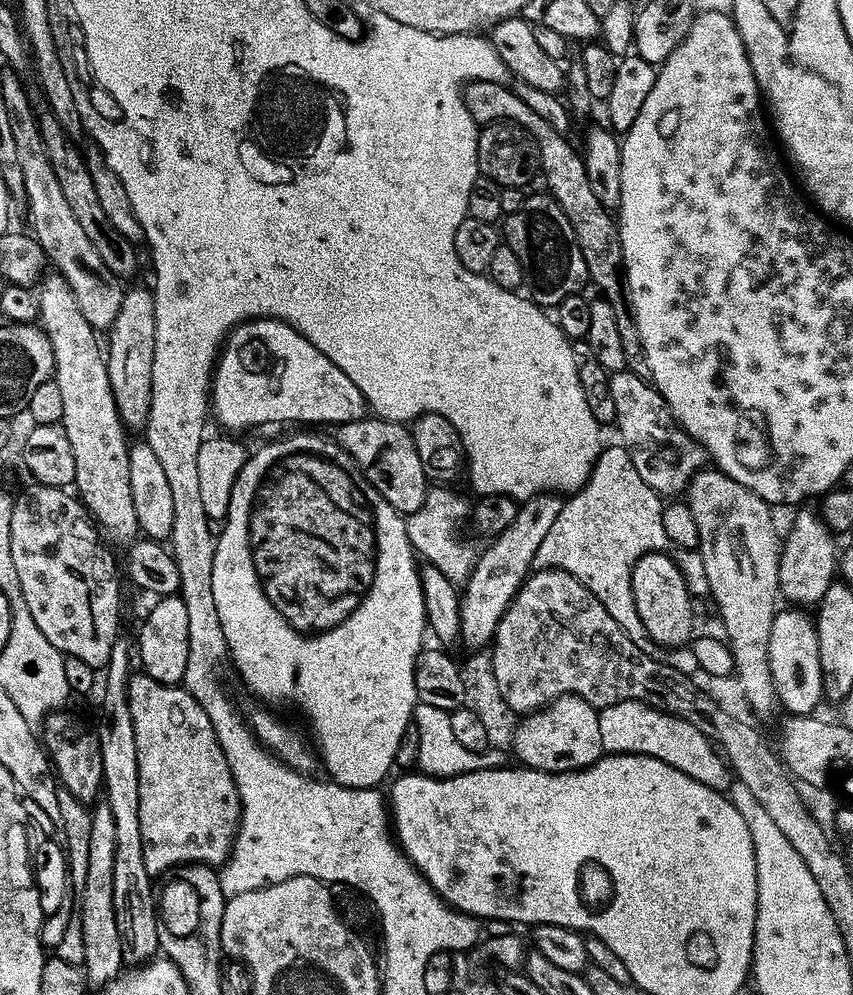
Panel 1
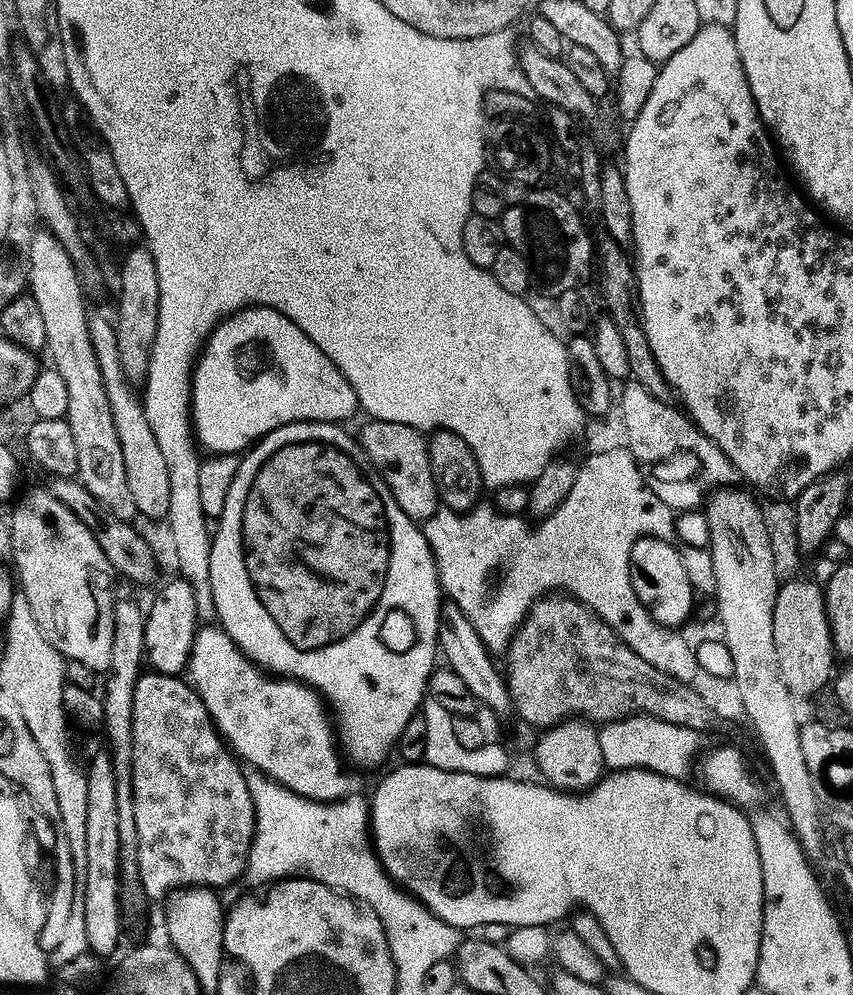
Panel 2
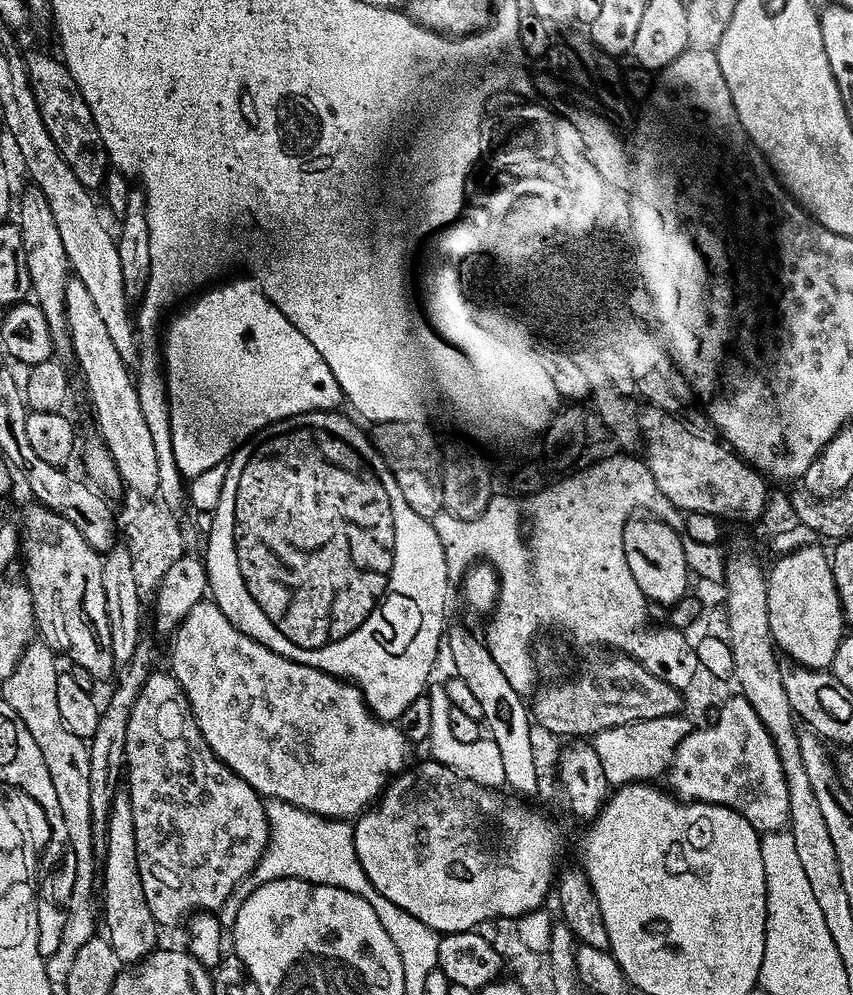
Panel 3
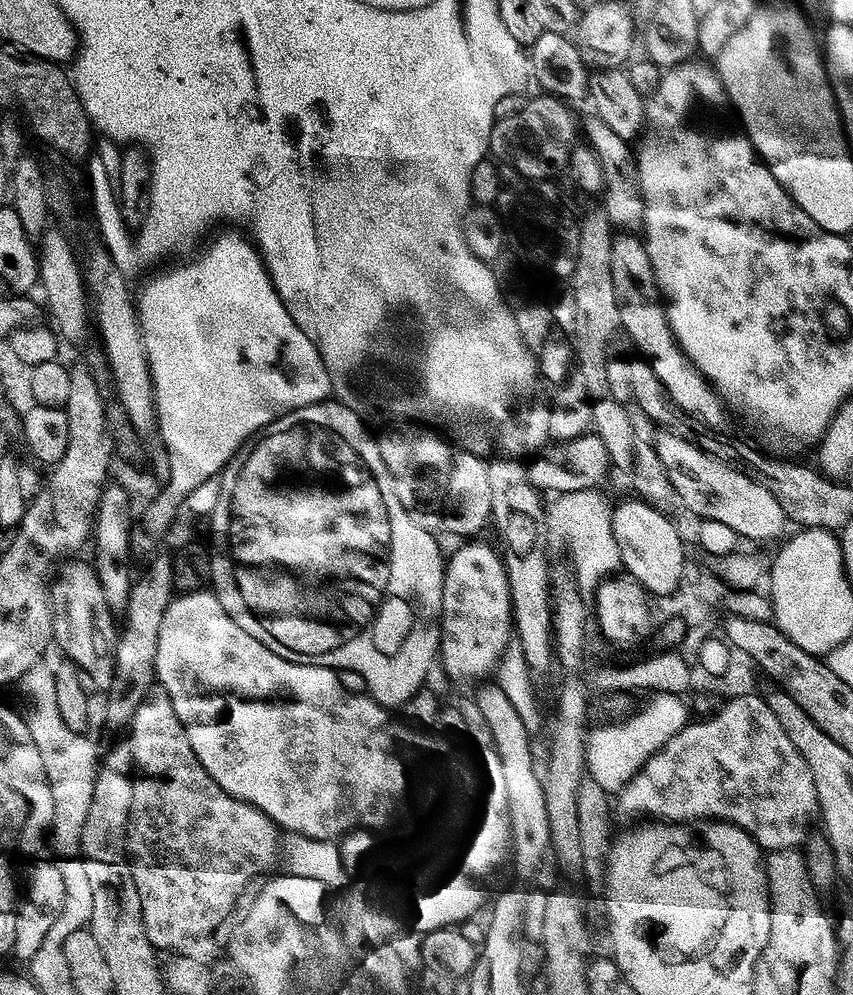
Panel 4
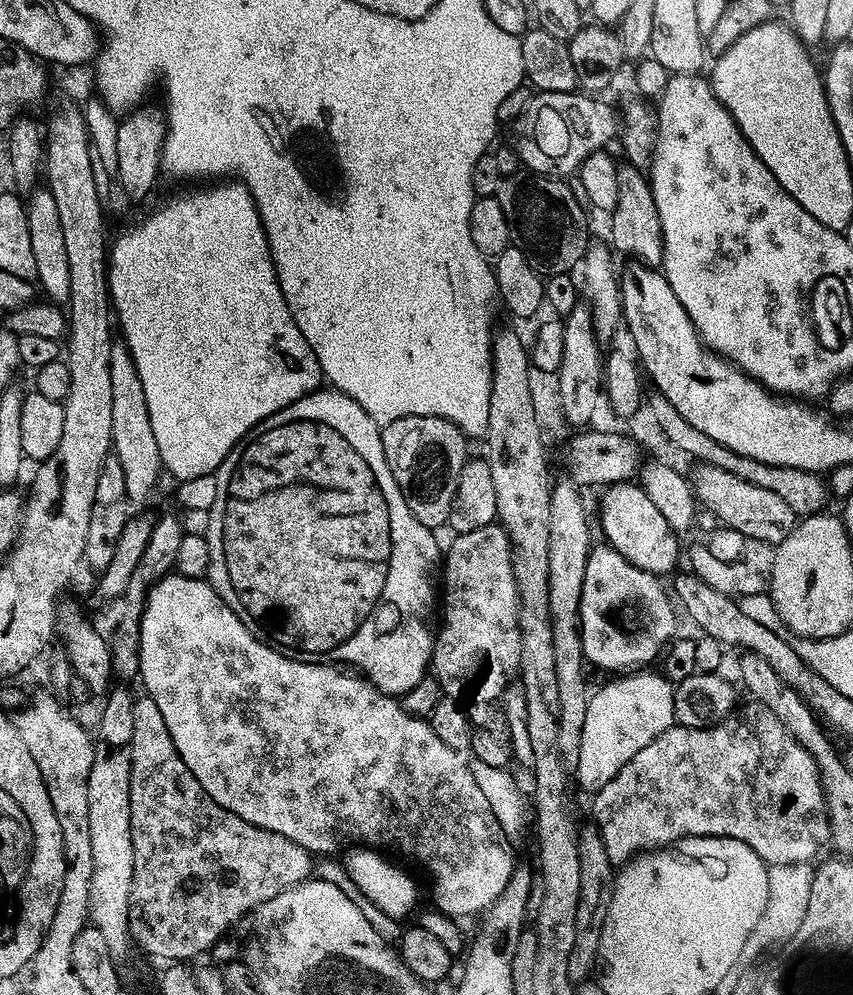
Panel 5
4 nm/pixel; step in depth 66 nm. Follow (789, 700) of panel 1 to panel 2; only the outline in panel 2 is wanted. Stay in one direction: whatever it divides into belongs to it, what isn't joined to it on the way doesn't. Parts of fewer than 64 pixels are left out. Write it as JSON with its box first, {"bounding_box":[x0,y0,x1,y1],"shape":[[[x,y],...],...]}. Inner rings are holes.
{"bounding_box":[774,578,834,697],"shape":[[[795,578],[783,581],[777,587],[776,601],[774,602],[774,650],[778,650],[778,670],[782,670],[782,682],[786,682],[793,697],[812,696],[815,692],[822,691],[827,684],[829,687],[834,676],[834,671],[832,672],[834,649],[832,631],[824,609],[824,594],[819,583],[815,584],[812,580]]]}

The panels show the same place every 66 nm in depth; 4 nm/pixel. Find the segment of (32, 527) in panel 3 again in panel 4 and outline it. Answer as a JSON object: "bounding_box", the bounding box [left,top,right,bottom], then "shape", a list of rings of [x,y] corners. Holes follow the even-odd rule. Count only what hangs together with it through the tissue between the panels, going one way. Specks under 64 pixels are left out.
{"bounding_box":[48,562,118,690],"shape":[[[64,562],[59,565],[58,571],[55,573],[54,579],[51,581],[50,587],[48,589],[48,606],[52,611],[52,640],[58,647],[64,651],[63,655],[67,659],[71,660],[73,664],[76,665],[80,671],[90,674],[90,679],[94,681],[94,686],[97,690],[107,690],[112,684],[112,679],[114,678],[114,662],[116,661],[116,641],[118,639],[118,624],[114,621],[114,614],[106,606],[106,598],[102,598],[102,586],[98,582],[96,577],[96,569],[91,563],[88,564],[68,564],[72,562]]]}

